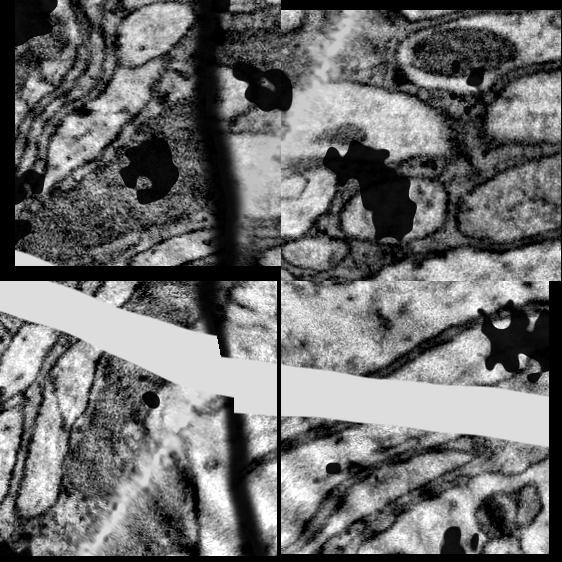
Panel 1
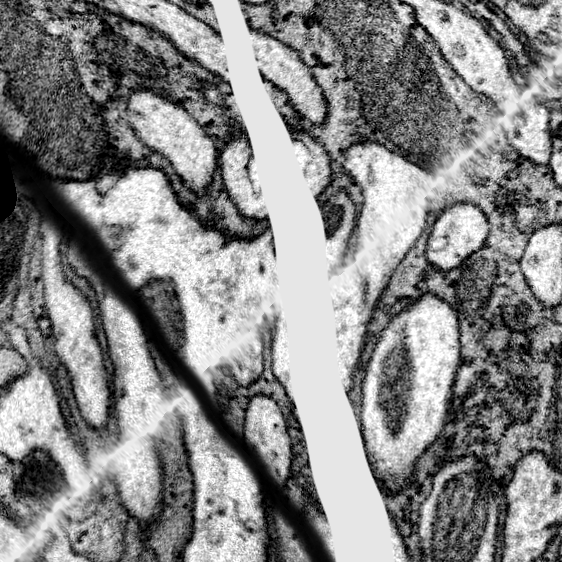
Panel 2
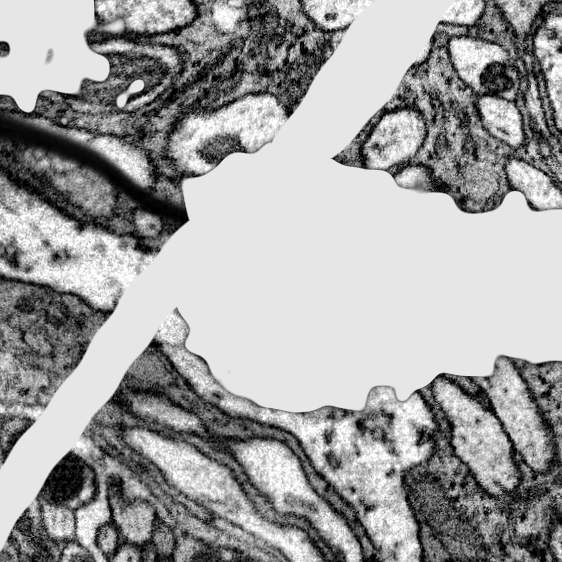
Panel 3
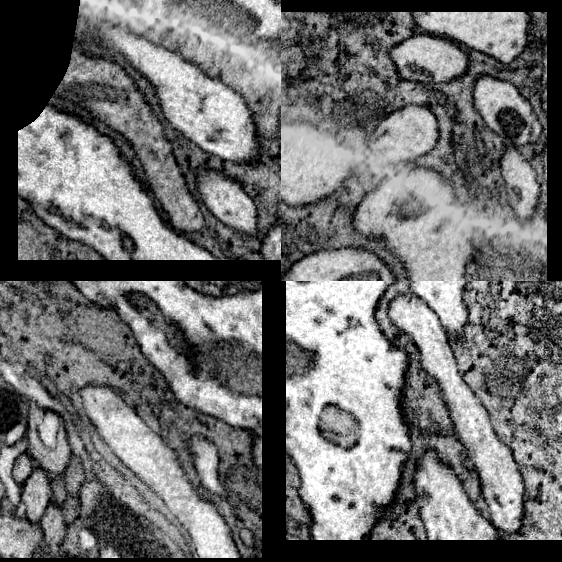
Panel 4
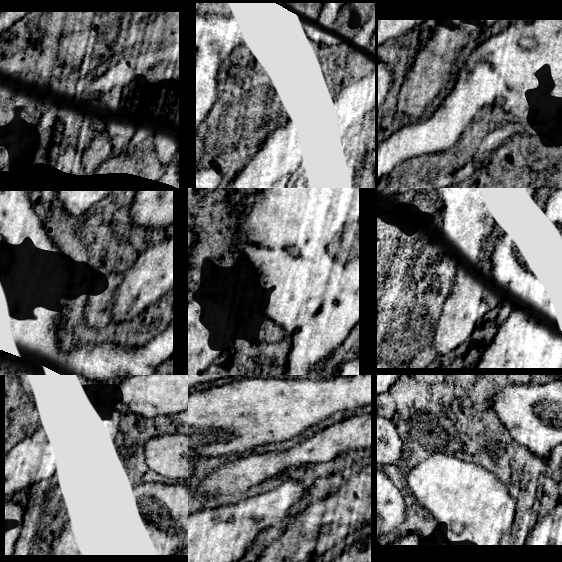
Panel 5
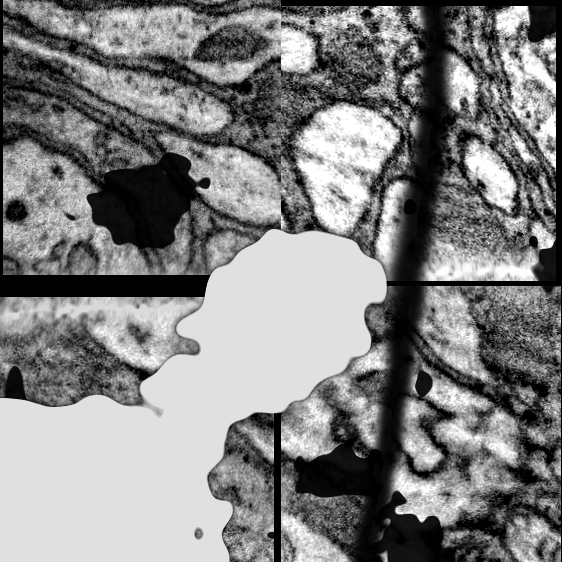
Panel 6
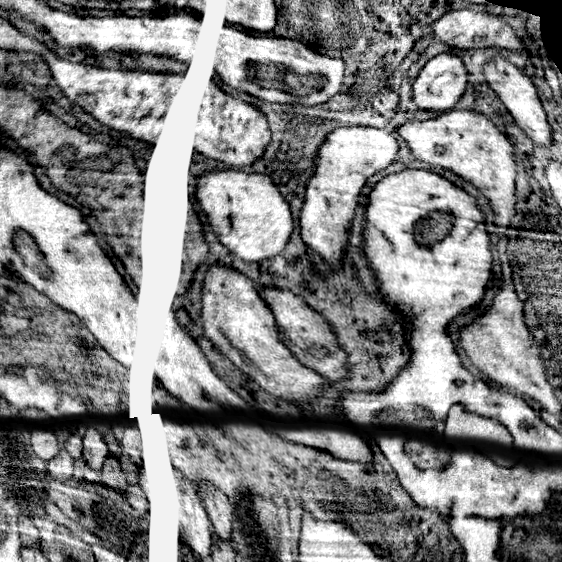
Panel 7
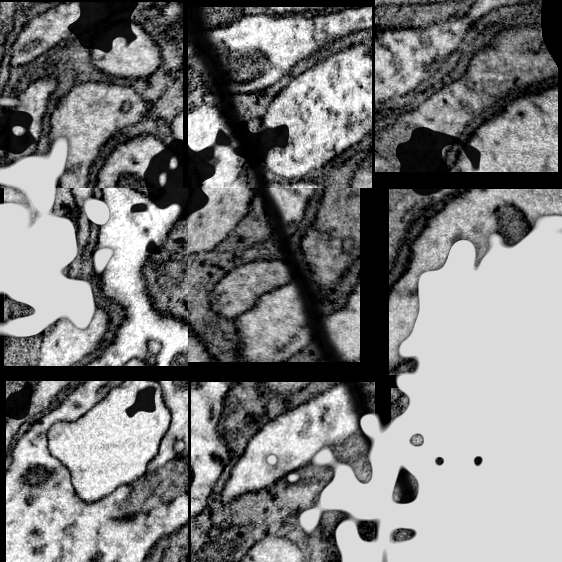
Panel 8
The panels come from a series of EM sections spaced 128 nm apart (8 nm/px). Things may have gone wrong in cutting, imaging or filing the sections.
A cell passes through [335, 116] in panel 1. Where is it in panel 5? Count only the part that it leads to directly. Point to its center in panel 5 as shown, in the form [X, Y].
[472, 508]

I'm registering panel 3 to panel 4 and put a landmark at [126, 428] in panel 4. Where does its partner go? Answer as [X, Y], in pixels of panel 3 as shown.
[198, 458]

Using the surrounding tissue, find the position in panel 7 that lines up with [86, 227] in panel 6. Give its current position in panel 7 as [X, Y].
[33, 240]

